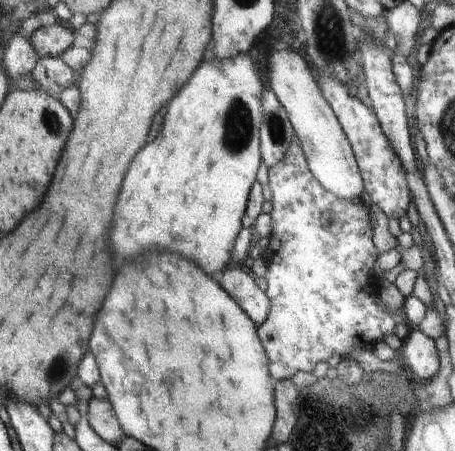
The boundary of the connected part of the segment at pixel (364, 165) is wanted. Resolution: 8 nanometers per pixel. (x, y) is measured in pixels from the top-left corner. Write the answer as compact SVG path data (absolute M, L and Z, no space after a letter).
M310 66L312 74L321 88L321 94L331 105L345 136L349 139L363 179L366 198L370 202L375 202L383 210L383 214L399 218L400 214L403 214L403 210L407 210L407 206L409 206L411 192L409 192L408 180L405 180L406 170L403 160L396 153L392 143L389 142L388 135L384 133L376 113L357 97L349 96L348 86L345 86L344 82L339 82L335 76L319 74L317 69Z

